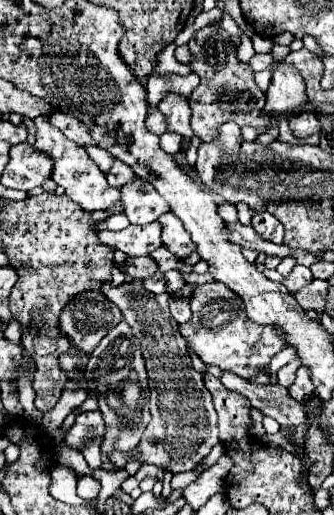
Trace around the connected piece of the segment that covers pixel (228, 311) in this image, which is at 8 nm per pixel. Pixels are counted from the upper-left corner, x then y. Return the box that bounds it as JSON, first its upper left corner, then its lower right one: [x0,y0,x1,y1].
[180,281,286,379]

